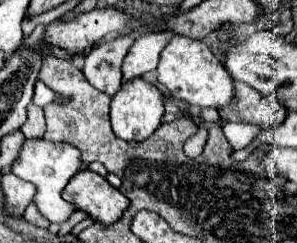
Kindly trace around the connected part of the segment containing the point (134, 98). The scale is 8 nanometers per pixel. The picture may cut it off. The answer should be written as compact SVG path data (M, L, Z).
M141 77L125 83L111 99L111 127L123 141L145 141L159 125L163 117L163 95L155 85L145 83Z

